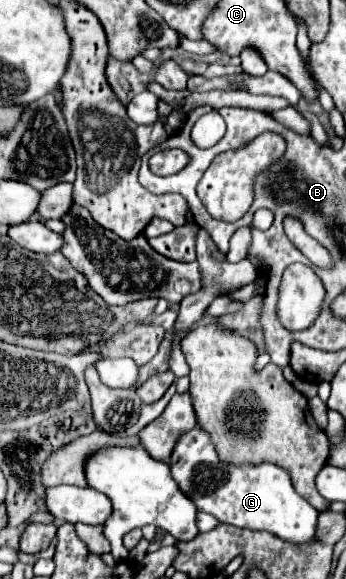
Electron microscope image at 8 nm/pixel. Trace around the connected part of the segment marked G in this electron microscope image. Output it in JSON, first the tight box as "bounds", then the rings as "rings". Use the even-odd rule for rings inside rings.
{"bounds":[167,424,319,544],"rings":[[[199,424],[179,436],[167,464],[179,490],[201,512],[215,516],[221,524],[249,530],[267,530],[293,544],[311,542],[315,538],[315,524],[319,512],[295,492],[291,476],[283,466],[277,466],[273,462],[225,462],[219,458],[209,432],[203,430]]]}

